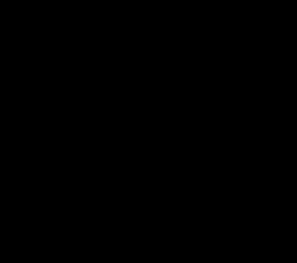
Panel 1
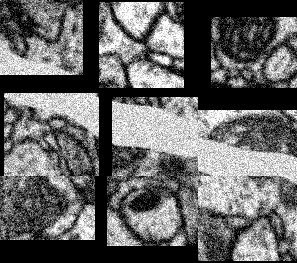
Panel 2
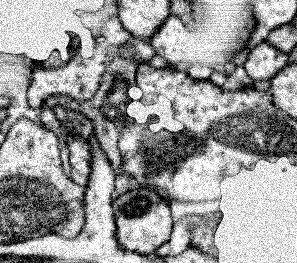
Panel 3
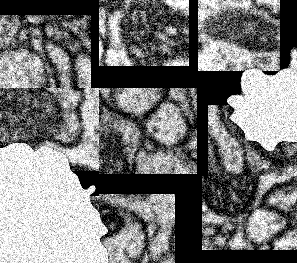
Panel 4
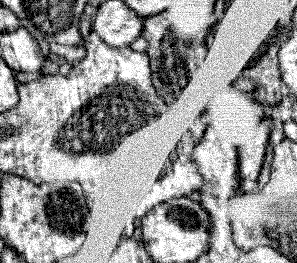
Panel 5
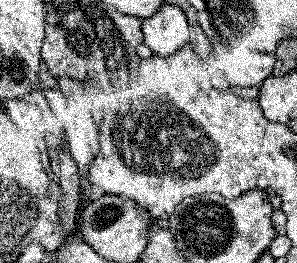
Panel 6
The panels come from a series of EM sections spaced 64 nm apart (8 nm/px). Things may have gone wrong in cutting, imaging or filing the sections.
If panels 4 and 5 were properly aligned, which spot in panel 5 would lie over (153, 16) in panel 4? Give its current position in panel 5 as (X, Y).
(114, 111)

